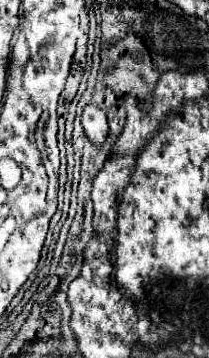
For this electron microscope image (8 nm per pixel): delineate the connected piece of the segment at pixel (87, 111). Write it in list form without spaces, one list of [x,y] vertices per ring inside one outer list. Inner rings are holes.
[[[86,106],[84,108],[84,114],[82,114],[82,126],[84,126],[84,132],[86,136],[90,138],[90,142],[94,146],[102,146],[106,142],[106,136],[108,136],[108,120],[106,120],[106,114],[96,108],[96,106]]]

